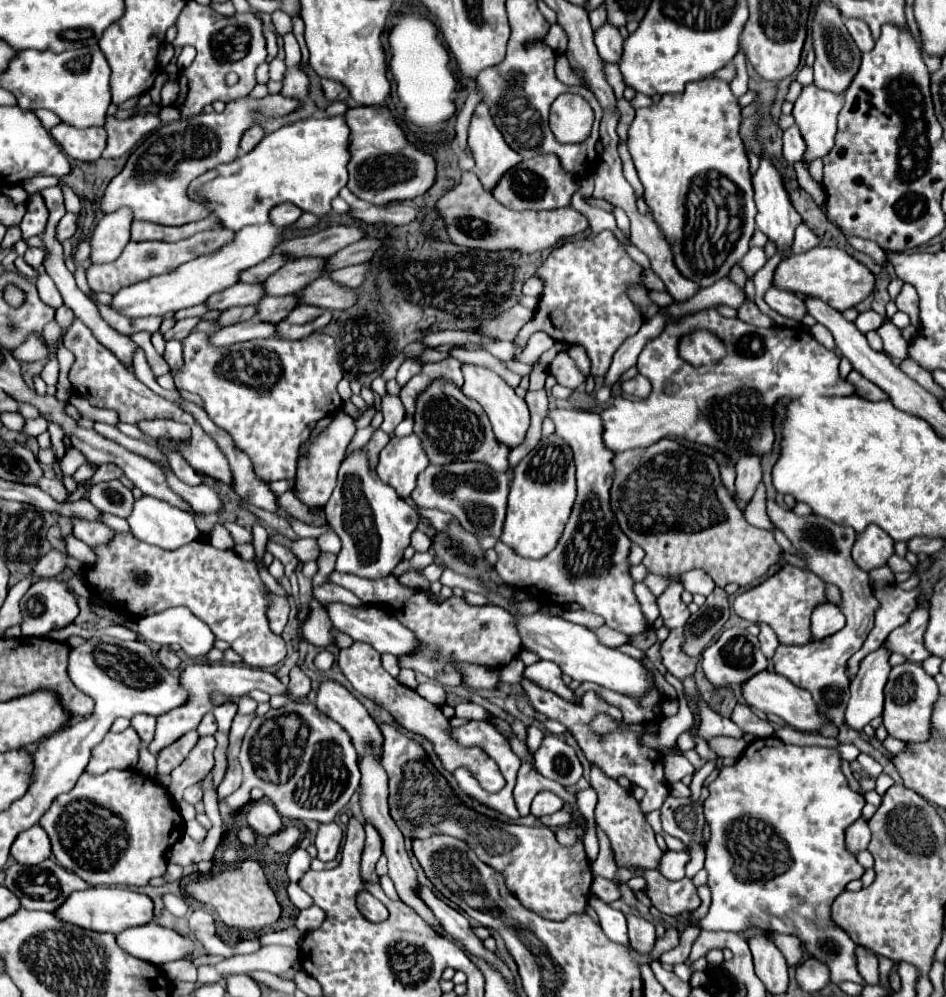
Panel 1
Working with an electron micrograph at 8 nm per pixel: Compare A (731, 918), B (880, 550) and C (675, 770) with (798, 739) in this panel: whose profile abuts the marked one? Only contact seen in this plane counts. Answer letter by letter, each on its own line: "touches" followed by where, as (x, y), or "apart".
A: touches (804, 746)
B: apart
C: apart

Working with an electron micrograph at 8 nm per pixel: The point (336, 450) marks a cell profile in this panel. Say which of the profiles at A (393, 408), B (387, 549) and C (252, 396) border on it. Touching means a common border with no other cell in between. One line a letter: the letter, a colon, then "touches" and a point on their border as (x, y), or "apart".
A: apart
B: touches (335, 483)
C: touches (297, 465)

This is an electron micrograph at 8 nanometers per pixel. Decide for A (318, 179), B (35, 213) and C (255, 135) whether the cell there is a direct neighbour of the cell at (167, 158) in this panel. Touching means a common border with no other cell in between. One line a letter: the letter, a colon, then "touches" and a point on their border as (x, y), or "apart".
A: touches (199, 177)
B: apart
C: touches (242, 136)

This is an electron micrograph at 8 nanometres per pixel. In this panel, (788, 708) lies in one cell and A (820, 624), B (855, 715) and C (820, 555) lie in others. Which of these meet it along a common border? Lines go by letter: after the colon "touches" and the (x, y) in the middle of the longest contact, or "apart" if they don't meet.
A: apart
B: apart
C: touches (803, 689)

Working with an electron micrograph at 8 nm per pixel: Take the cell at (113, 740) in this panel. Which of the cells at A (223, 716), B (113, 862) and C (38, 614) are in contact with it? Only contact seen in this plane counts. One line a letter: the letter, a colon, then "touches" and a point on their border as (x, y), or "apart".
A: apart
B: touches (110, 769)
C: apart

